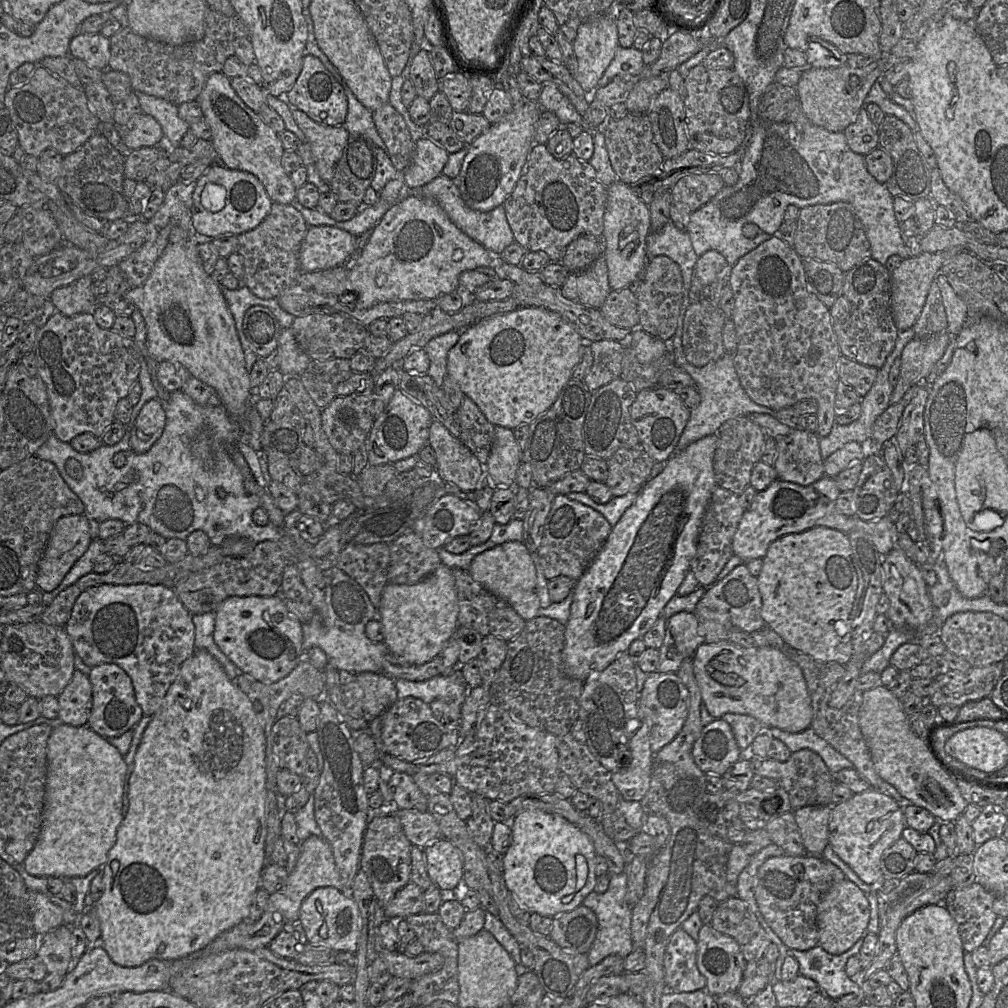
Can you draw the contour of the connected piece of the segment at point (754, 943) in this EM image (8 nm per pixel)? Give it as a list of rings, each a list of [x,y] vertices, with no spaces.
[[[737,896],[718,904],[709,925],[734,938],[747,963],[761,959],[772,943],[749,905]]]

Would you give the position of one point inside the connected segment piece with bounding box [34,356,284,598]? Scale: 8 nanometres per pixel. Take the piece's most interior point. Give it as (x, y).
(172, 491)

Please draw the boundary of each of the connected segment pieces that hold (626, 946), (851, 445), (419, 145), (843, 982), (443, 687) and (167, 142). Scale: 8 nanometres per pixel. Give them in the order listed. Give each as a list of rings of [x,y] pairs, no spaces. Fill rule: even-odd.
[[[625,866],[625,871],[620,874],[613,874],[610,876],[610,883],[606,892],[597,893],[592,891],[582,902],[583,906],[590,908],[596,914],[598,920],[598,930],[596,937],[587,953],[587,957],[591,966],[597,965],[609,955],[619,955],[623,958],[626,958],[634,950],[634,943],[631,936],[632,908],[627,904],[626,901],[627,877],[628,876]]]
[[[849,442],[825,459],[825,475],[834,478],[854,462],[864,461],[869,454],[881,454],[882,448],[870,446],[870,442]]]
[[[429,138],[413,143],[411,162],[403,171],[407,187],[417,189],[441,175],[448,157],[449,153]]]
[[[866,933],[847,951],[832,955],[821,946],[807,951],[789,949],[787,955],[793,956],[799,963],[799,974],[814,980],[821,991],[832,999],[855,993],[862,994],[860,980],[851,979],[846,974],[846,963],[851,956],[857,955],[862,947]],[[814,960],[820,962],[819,968],[813,967]]]
[[[460,669],[450,674],[441,674],[424,681],[395,679],[397,698],[414,697],[430,704],[440,698],[450,698],[463,705],[470,688],[461,674]]]
[[[135,91],[135,93],[142,113],[151,115],[161,125],[164,134],[162,143],[166,146],[165,148],[182,147],[182,138],[190,124],[179,117],[178,105],[140,91]]]

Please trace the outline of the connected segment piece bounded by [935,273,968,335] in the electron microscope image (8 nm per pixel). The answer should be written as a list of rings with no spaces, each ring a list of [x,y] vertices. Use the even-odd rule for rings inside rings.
[[[938,273],[935,278],[942,294],[947,315],[947,332],[951,335],[957,335],[968,322],[967,305],[955,293],[943,274]]]

